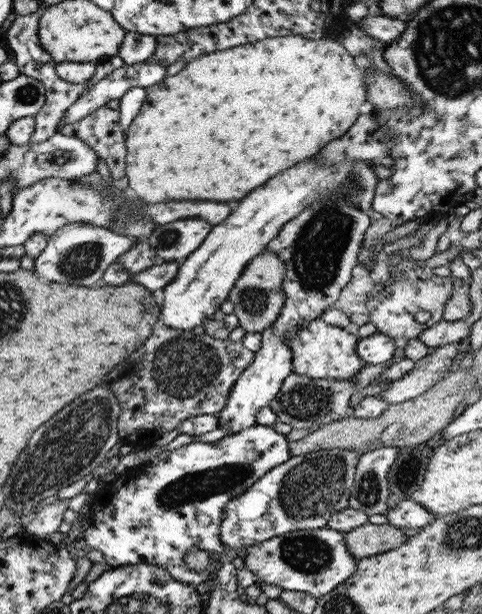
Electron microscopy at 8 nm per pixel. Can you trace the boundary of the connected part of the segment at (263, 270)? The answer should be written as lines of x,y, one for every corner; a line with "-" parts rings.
265,249
248,263
245,272
240,275
228,297
228,300
234,304
233,313
244,331
263,332
276,322
285,303
285,295
282,291
284,273
284,265
279,257
266,252

